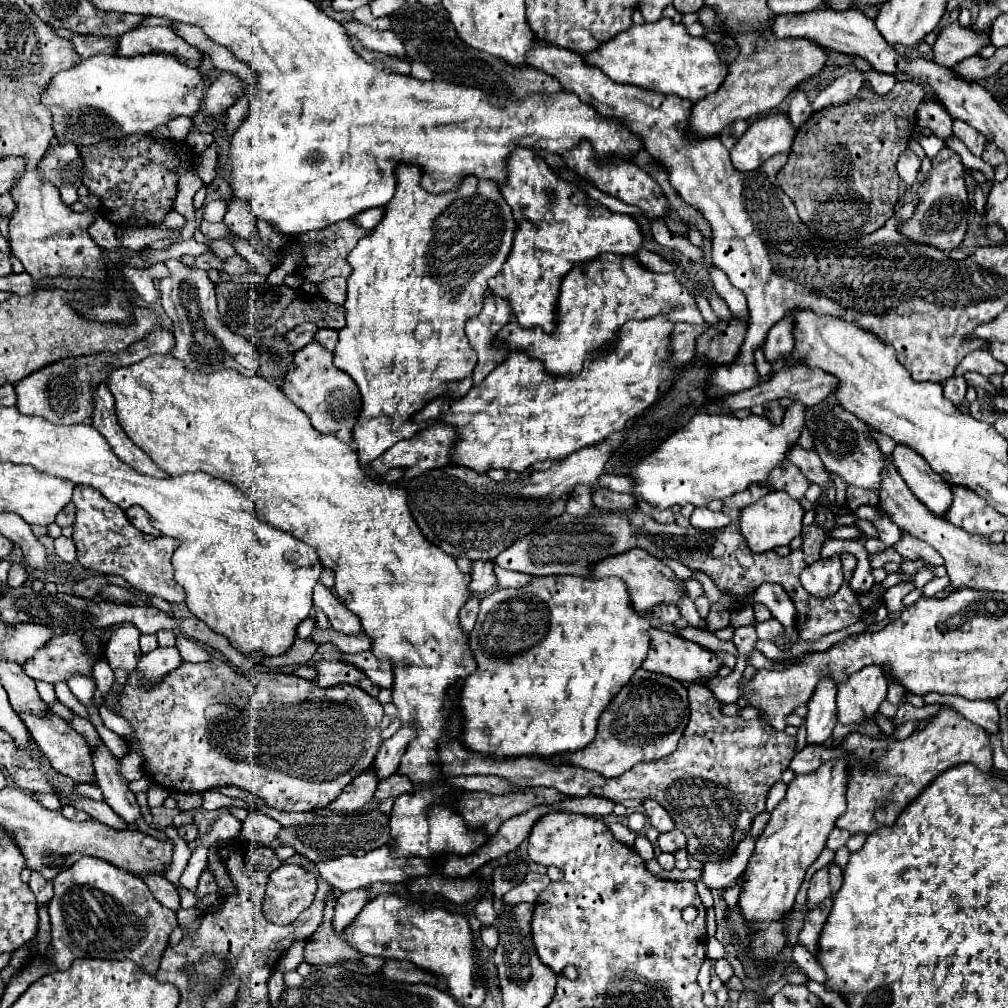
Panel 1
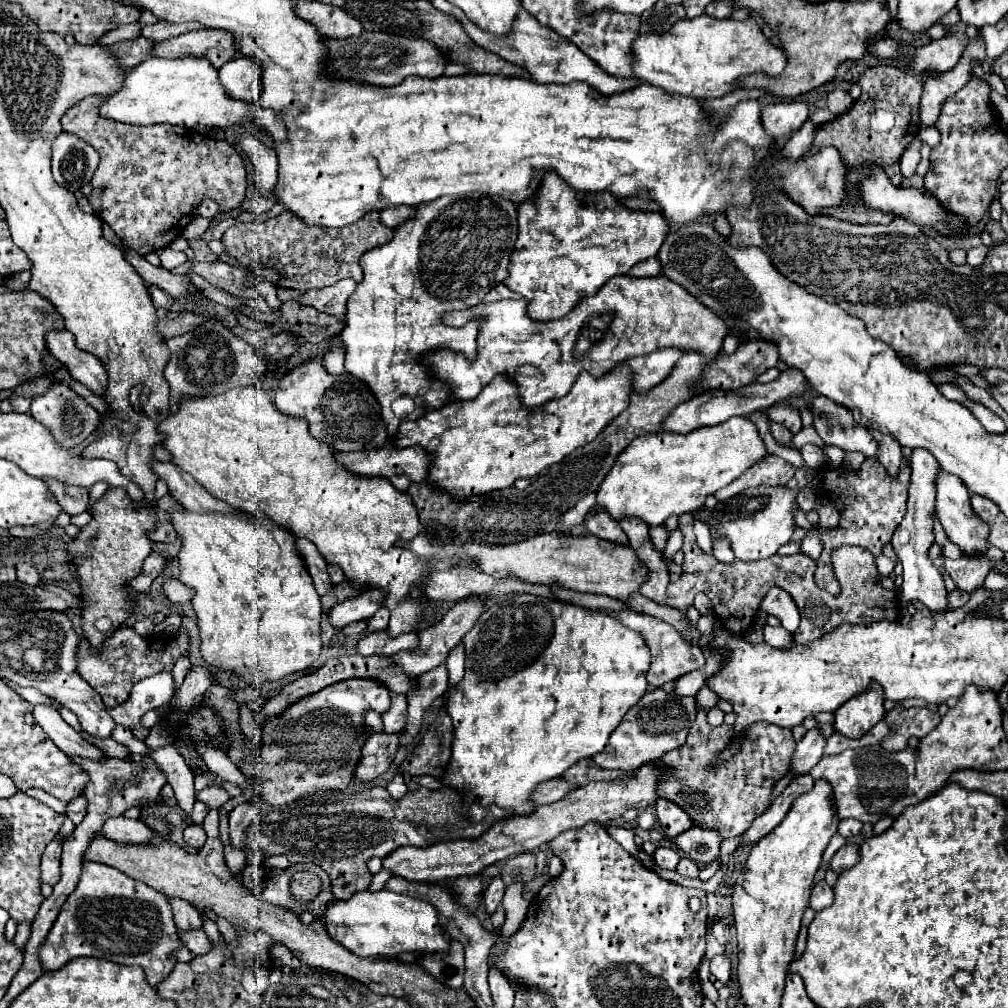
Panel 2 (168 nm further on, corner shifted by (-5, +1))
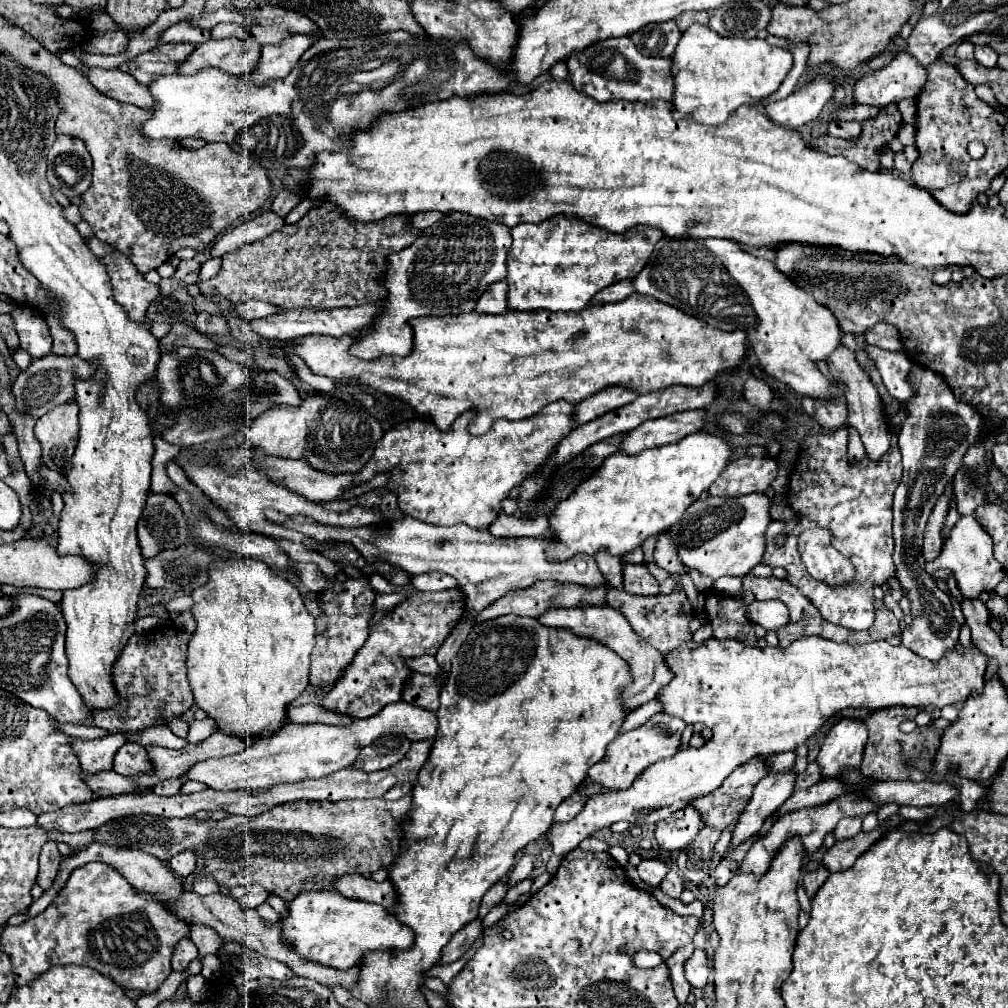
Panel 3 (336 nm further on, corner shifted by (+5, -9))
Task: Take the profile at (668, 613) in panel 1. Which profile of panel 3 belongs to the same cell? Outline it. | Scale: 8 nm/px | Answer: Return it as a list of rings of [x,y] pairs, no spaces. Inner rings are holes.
[[[624,565],[624,589],[634,595],[656,595],[658,581],[640,565]]]

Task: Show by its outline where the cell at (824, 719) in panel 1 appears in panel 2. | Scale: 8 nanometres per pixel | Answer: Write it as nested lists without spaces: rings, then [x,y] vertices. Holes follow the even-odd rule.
[[[820,727],[810,729],[802,741],[798,741],[794,757],[792,757],[792,771],[794,775],[802,775],[808,773],[824,755],[824,747],[826,747],[826,737],[822,735]]]

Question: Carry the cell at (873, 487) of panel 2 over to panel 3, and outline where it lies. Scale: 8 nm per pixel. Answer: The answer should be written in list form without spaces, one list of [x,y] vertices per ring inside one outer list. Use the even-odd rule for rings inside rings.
[[[836,429],[810,435],[800,441],[798,463],[790,477],[788,507],[798,517],[798,527],[824,527],[832,533],[832,545],[856,567],[850,585],[830,587],[816,583],[806,571],[798,547],[796,533],[788,535],[782,549],[774,547],[776,535],[782,533],[784,521],[772,521],[766,529],[766,551],[762,563],[768,567],[784,567],[786,581],[800,589],[822,613],[828,623],[842,625],[852,631],[868,629],[874,623],[874,587],[888,583],[896,567],[892,563],[892,495],[902,479],[900,449],[890,449],[878,461],[864,455],[860,461],[848,461],[848,431]]]

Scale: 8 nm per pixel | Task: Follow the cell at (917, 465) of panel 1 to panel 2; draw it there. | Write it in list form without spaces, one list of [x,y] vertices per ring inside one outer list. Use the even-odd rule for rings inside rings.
[[[938,473],[934,481],[936,489],[936,515],[950,537],[964,553],[972,553],[974,549],[982,549],[982,553],[990,547],[986,543],[986,525],[978,521],[974,511],[970,509],[970,493],[958,477],[946,477],[946,473]]]

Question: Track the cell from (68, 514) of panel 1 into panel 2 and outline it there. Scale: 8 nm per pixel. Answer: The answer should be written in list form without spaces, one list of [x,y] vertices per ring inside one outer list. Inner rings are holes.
[[[48,481],[50,491],[56,495],[58,503],[68,515],[80,515],[88,509],[88,489],[74,487],[74,485],[62,485],[60,481]]]

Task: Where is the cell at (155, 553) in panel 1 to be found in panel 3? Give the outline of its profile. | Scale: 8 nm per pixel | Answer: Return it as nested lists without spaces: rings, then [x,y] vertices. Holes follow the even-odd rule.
[[[178,597],[178,599],[172,599],[166,603],[166,609],[170,613],[182,613],[182,611],[188,611],[190,607],[194,605],[194,601],[190,597]]]

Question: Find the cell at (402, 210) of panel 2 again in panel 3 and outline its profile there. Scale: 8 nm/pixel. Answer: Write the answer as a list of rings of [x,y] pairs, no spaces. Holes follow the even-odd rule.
[[[428,211],[428,213],[416,213],[410,217],[410,225],[416,227],[416,229],[426,229],[438,221],[442,221],[446,215],[444,213],[434,213],[434,211]]]

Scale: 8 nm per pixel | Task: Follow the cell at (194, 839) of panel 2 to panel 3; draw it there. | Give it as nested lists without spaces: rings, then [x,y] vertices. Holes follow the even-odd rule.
[[[188,851],[188,853],[180,853],[180,855],[176,855],[176,857],[170,859],[170,869],[172,869],[176,875],[180,875],[180,877],[192,875],[194,867],[196,867],[196,857],[194,857],[190,851]]]

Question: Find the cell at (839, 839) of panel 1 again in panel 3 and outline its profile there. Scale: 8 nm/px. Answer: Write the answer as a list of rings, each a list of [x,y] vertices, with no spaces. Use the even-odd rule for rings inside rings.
[[[844,817],[838,821],[834,835],[836,839],[850,839],[852,835],[856,835],[862,829],[862,819],[860,817]]]

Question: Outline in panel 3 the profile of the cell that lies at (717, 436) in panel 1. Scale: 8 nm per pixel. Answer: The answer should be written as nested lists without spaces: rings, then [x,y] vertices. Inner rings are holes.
[[[692,433],[678,443],[646,449],[636,455],[626,455],[620,451],[610,455],[586,481],[580,483],[574,493],[570,493],[568,499],[562,499],[554,513],[548,517],[552,533],[552,545],[546,547],[548,561],[560,563],[578,553],[596,555],[600,549],[606,549],[610,555],[616,557],[634,551],[646,537],[658,535],[678,523],[692,501],[696,501],[724,471],[724,467],[730,463],[730,455],[732,447],[724,439],[708,433]]]

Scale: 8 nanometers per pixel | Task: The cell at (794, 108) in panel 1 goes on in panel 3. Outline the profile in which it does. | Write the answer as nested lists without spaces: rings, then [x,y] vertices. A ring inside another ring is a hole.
[[[834,121],[834,123],[828,127],[828,135],[844,137],[844,139],[858,137],[858,135],[860,135],[860,123],[856,123],[856,121]]]

